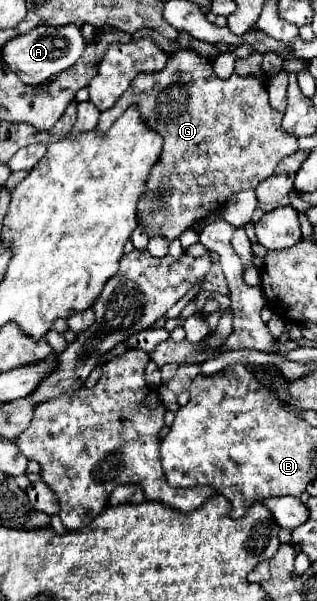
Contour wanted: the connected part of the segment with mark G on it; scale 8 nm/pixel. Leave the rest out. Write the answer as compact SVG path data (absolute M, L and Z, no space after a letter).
M189 48L171 54L167 66L161 72L139 74L131 82L127 92L119 98L119 102L115 102L111 110L101 112L97 132L105 134L129 106L137 106L141 118L147 122L147 128L163 136L159 164L151 168L147 190L143 192L143 198L139 198L137 204L139 224L143 224L145 234L149 238L161 236L167 242L179 238L195 222L207 218L209 214L221 212L219 208L223 208L235 192L255 190L259 182L273 174L275 166L283 158L299 150L295 134L283 134L283 114L271 108L267 90L263 88L261 80L253 76L243 78L237 74L233 74L227 80L221 80L213 74L211 60Z

